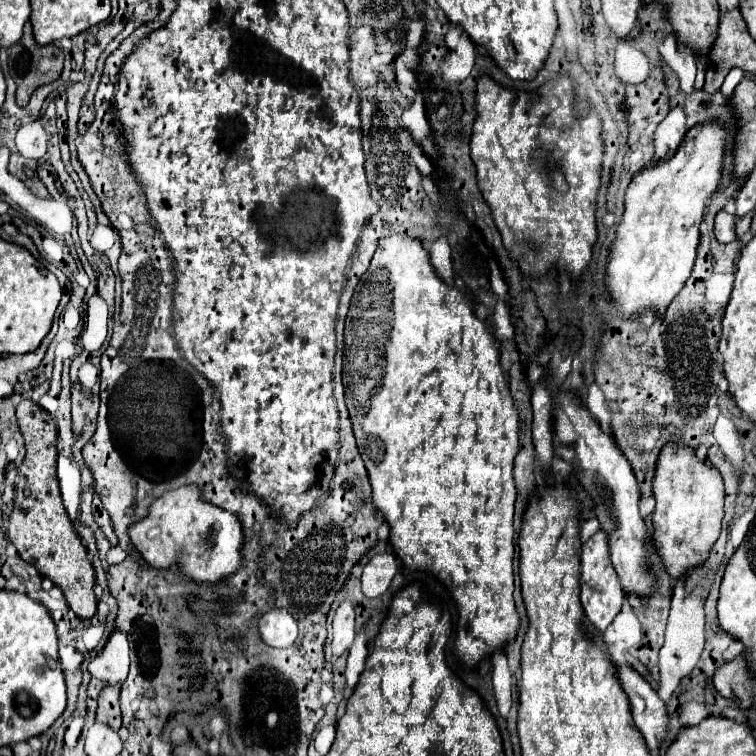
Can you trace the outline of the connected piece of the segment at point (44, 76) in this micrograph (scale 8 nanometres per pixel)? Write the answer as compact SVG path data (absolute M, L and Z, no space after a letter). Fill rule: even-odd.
M24 25L22 39L8 49L10 75L14 77L18 91L16 103L24 107L30 101L34 89L56 81L62 73L64 53L56 45L38 45L32 37L32 25Z

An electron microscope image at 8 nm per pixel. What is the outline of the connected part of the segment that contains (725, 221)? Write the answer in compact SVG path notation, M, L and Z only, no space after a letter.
M718 211L716 215L716 223L714 223L714 235L718 239L718 243L730 243L736 239L736 223L734 223L734 215L726 213L726 211Z

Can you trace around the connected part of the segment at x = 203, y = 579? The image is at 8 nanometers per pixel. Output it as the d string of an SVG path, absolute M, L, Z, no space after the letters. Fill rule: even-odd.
M196 485L166 491L158 497L150 507L148 517L130 527L130 539L148 565L166 569L180 561L178 565L184 569L184 575L198 583L218 583L242 565L240 549L244 535L238 517L202 501Z

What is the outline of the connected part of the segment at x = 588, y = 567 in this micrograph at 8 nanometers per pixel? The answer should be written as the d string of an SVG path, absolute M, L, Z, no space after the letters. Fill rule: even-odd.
M602 531L592 535L580 549L580 603L582 603L586 619L602 633L614 621L614 617L620 613L620 607L624 603L624 591L622 591L618 575L610 563L608 537Z

